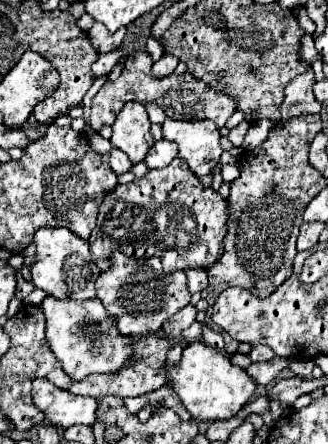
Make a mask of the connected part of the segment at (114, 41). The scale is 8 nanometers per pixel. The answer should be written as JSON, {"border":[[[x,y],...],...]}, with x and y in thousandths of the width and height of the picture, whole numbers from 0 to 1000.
{"border":[[[293,50],[293,54],[274,63],[274,72],[268,72],[268,81],[274,81],[287,108],[293,108],[305,122],[311,122],[311,117],[354,113],[354,108],[369,104],[381,77],[384,61],[369,61],[348,77],[335,77],[335,72],[323,68],[323,59],[311,59],[311,54],[299,54],[299,50]]]}

